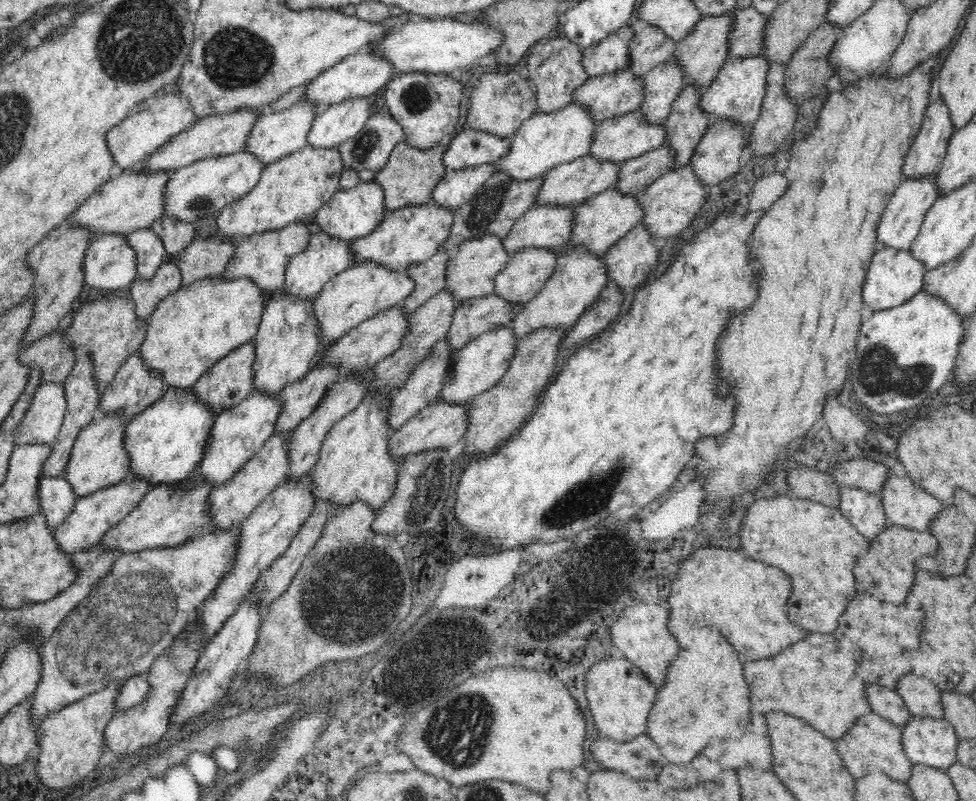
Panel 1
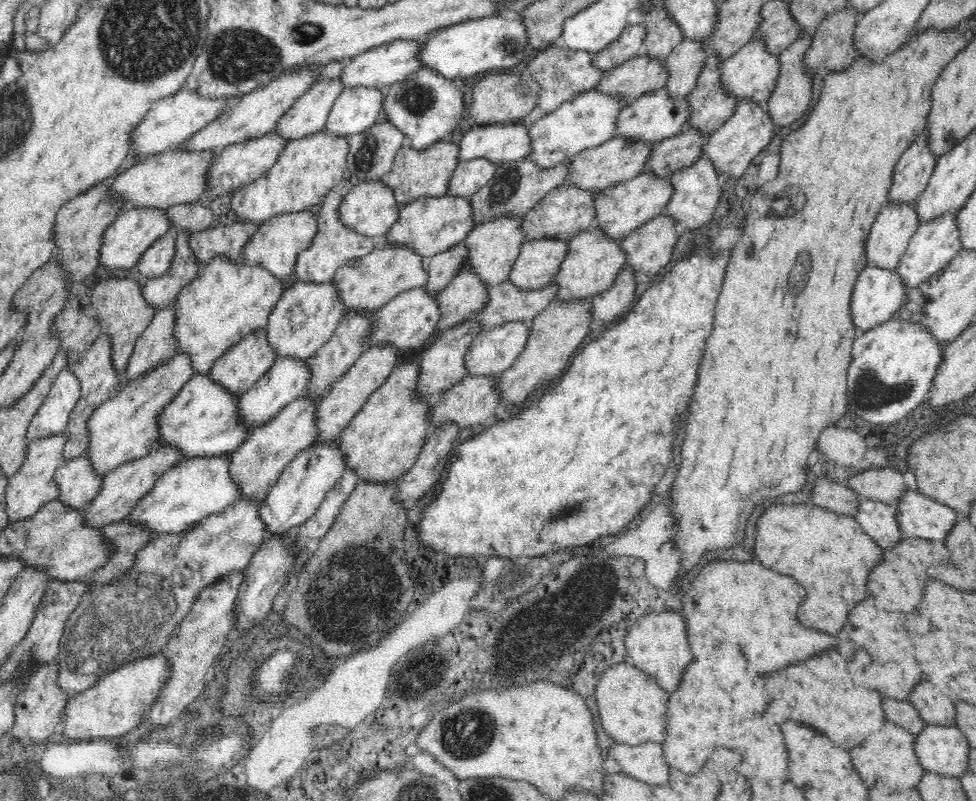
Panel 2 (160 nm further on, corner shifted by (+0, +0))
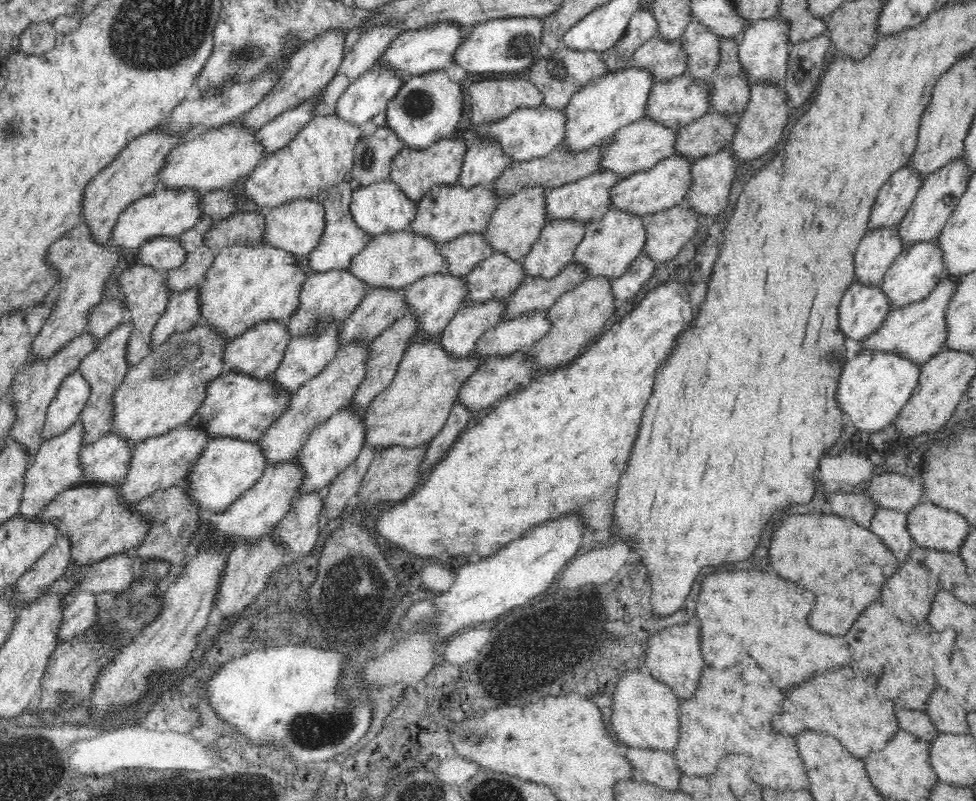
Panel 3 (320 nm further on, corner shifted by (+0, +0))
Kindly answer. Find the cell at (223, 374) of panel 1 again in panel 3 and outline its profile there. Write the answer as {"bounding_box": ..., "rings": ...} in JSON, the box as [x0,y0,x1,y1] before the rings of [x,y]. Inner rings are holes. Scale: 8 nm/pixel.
{"bounding_box":[223,319,291,379],"rings":[[[274,319],[262,320],[227,344],[223,350],[223,361],[227,371],[250,375],[254,379],[270,378],[284,358],[285,348],[291,338],[284,322]]]}

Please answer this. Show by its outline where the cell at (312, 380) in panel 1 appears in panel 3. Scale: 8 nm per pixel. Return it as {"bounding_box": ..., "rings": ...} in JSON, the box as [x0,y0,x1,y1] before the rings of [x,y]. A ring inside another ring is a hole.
{"bounding_box":[337,288,406,348],"rings":[[[404,288],[369,290],[360,306],[337,326],[340,348],[350,342],[371,344],[406,314]]]}

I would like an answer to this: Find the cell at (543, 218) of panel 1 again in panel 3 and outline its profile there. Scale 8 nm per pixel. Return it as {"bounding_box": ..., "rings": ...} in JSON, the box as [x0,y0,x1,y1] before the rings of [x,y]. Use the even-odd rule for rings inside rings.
{"bounding_box":[545,170,622,224],"rings":[[[598,170],[576,182],[548,190],[545,196],[545,218],[548,222],[553,222],[555,219],[574,219],[586,224],[602,218],[612,208],[609,192],[620,180],[622,180],[621,175],[615,172]]]}

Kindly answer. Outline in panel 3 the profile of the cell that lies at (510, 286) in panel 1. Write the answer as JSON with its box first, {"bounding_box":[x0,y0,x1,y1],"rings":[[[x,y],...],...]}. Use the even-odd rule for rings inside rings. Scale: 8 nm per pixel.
{"bounding_box":[522,219,586,279],"rings":[[[555,219],[542,229],[529,254],[522,258],[525,274],[551,279],[572,262],[577,244],[584,238],[586,223],[574,219]]]}

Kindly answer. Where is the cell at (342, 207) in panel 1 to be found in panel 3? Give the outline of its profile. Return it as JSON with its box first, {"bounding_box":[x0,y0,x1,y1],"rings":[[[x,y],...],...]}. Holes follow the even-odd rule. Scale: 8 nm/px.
{"bounding_box":[349,180,417,236],"rings":[[[391,180],[379,181],[368,186],[355,186],[349,207],[354,222],[372,236],[406,231],[415,219],[417,211],[416,201],[409,199]]]}

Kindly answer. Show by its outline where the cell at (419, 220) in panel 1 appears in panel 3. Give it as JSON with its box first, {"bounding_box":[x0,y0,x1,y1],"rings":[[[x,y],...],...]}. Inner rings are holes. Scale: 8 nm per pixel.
{"bounding_box":[409,182,500,243],"rings":[[[459,182],[436,185],[416,202],[416,216],[409,224],[409,230],[418,235],[429,236],[437,243],[450,242],[468,232],[483,232],[500,202],[500,196],[493,194],[491,185],[472,188],[462,187]]]}

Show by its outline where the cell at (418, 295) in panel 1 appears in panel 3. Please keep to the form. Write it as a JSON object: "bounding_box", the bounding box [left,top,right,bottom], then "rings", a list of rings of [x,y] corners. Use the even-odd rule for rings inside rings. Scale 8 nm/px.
{"bounding_box":[439,232,493,277],"rings":[[[468,232],[439,246],[447,262],[447,272],[454,276],[465,277],[493,252],[483,232]]]}

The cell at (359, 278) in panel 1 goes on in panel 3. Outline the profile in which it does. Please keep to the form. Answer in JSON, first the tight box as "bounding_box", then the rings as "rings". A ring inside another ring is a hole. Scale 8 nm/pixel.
{"bounding_box":[348,229,447,290],"rings":[[[407,229],[372,236],[367,248],[353,258],[348,269],[364,282],[369,290],[381,290],[383,287],[389,287],[391,290],[391,288],[407,288],[424,276],[447,272],[447,262],[442,256],[439,243],[429,236],[418,235]]]}

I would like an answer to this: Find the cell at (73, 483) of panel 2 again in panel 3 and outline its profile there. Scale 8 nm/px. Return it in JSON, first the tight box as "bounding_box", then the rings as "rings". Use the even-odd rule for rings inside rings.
{"bounding_box":[80,432,132,482],"rings":[[[110,432],[96,443],[84,445],[80,461],[84,465],[85,482],[123,482],[129,471],[132,451],[124,439]]]}

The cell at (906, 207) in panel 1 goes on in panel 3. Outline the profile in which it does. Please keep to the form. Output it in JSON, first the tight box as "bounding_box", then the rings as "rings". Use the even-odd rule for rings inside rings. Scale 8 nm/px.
{"bounding_box":[854,226,903,286],"rings":[[[896,226],[868,230],[857,246],[855,253],[854,281],[867,286],[880,286],[886,271],[892,266],[896,256],[903,252]]]}

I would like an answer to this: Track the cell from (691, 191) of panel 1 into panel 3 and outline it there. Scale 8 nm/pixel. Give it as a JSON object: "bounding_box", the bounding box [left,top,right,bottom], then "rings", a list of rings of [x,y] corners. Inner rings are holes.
{"bounding_box":[686,148,740,216],"rings":[[[727,148],[697,159],[691,166],[693,183],[686,194],[686,206],[701,216],[723,214],[732,180],[740,169],[737,157]]]}

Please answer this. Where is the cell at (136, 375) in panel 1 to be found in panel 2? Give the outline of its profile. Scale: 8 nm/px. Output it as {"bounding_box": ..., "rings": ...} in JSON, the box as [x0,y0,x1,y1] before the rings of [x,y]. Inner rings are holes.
{"bounding_box":[119,305,178,387],"rings":[[[174,305],[156,310],[150,324],[136,341],[134,352],[128,361],[126,374],[119,387],[142,378],[144,374],[167,362],[178,354],[177,339],[173,336]]]}

